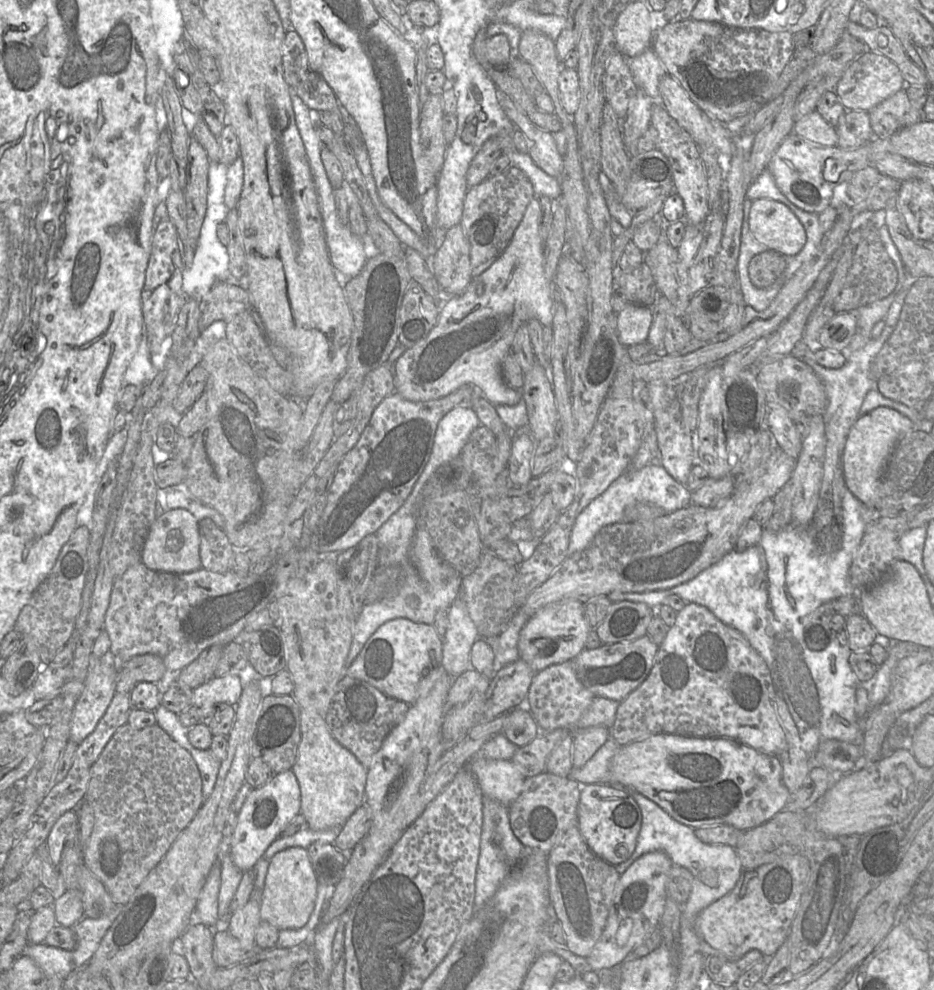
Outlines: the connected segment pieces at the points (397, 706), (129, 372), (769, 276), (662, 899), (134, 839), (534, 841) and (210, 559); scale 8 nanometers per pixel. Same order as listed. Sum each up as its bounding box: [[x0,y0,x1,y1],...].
[[325,675,409,769],[124,335,172,387],[749,249,786,288],[587,851,673,971],[82,724,203,905],[509,770,582,854],[198,517,235,573]]

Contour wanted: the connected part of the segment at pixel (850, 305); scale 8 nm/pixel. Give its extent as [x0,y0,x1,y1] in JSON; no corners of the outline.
[834,224,897,313]

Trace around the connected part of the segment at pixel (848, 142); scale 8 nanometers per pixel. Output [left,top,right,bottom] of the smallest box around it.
[836,110,875,149]

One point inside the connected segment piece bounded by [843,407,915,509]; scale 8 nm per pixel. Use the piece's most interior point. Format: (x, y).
(871, 440)

